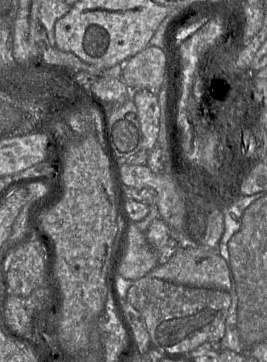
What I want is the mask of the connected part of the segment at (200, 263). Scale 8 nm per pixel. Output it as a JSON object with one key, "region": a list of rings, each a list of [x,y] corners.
{"region":[[[200,244],[180,247],[168,262],[157,265],[147,275],[190,287],[228,292],[232,287],[226,260],[216,249]]]}

